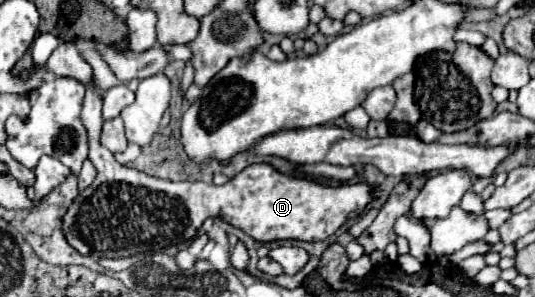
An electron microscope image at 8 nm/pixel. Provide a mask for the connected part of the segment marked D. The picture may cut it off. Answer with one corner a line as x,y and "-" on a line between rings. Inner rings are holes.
61,42
53,50
53,54
49,56
45,66
55,76
75,78
77,82
81,82
85,86
85,104
83,104
81,118
83,118
83,124
89,132
91,150
89,150
88,159
95,164
99,174
97,174
95,182
77,196
77,200
71,204
71,208
67,210
67,214
63,218
63,232
65,232
69,244
75,250
79,250
81,254
93,254
95,258
123,258
123,256
143,254
145,250
157,252
161,248
191,240
197,234
203,220
209,216
223,218
225,222
243,230
245,234
249,234
257,242
273,242
273,240
317,242
317,240
325,240
327,236
331,236
347,220
357,218
367,208
367,204
373,202
373,196
371,196
373,186
369,186
367,182
341,184
335,188
335,186
319,184
315,180
281,174
275,166
271,166
267,162
247,166
243,172
239,172
235,178
231,178
223,186
213,186
213,184
205,184
205,182
171,182
171,180
147,176
145,172
139,172
135,168
121,166
121,164
117,164
115,156
105,146
99,144
99,132
101,132
101,124
103,124
103,116
101,116
103,92
95,84
93,70
91,70
91,66
87,66
87,62
83,62
83,56
77,52
75,44

